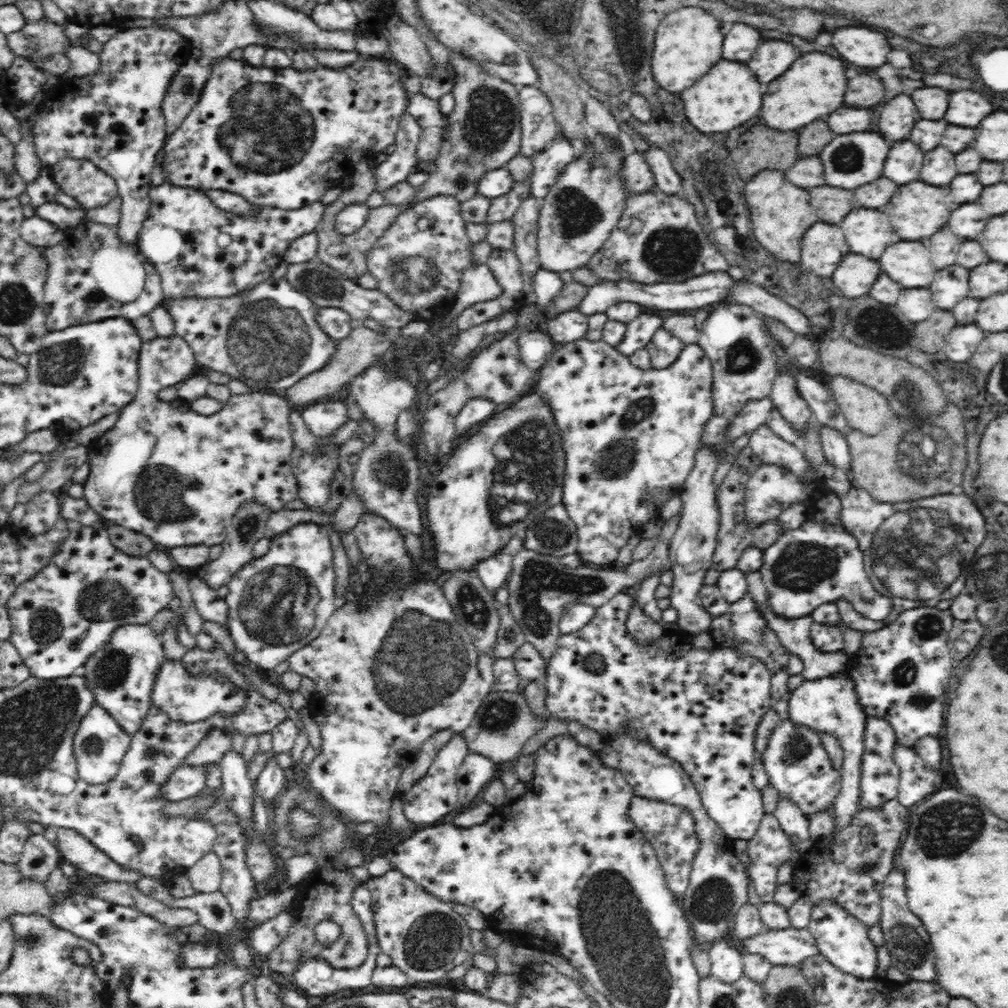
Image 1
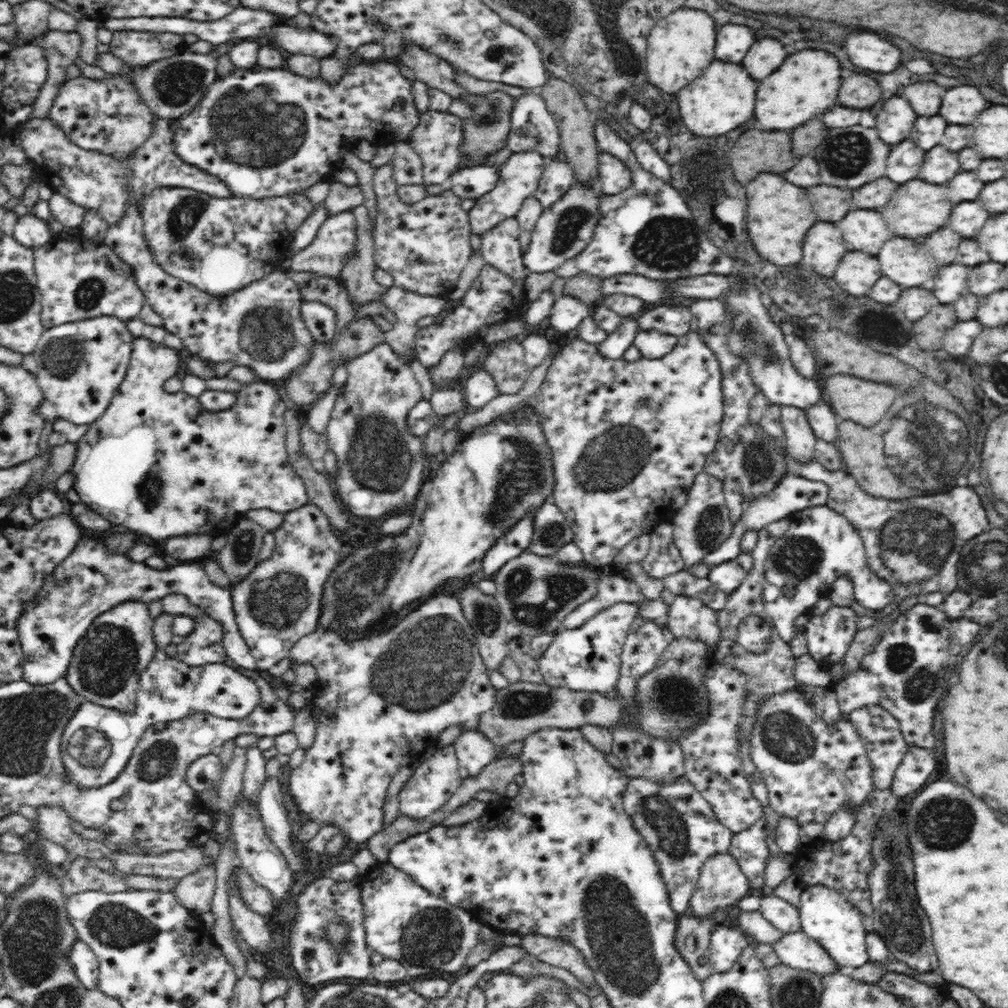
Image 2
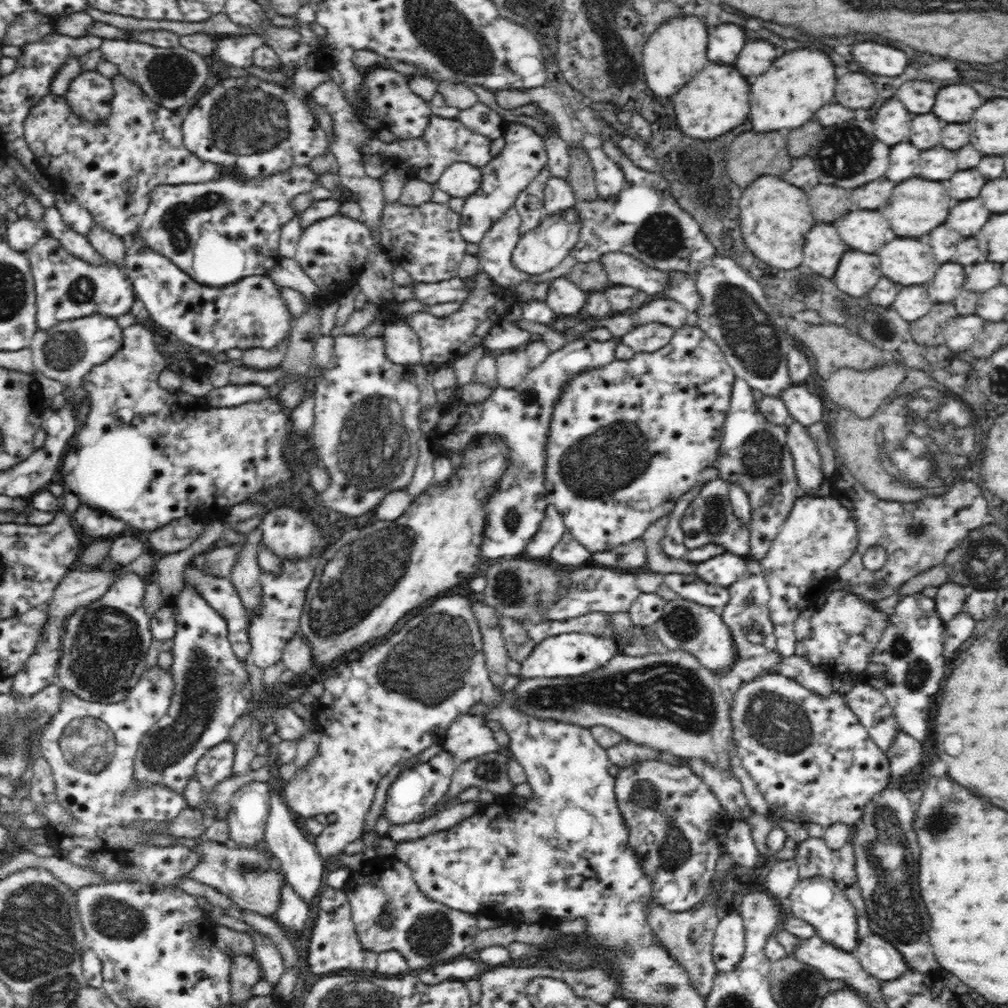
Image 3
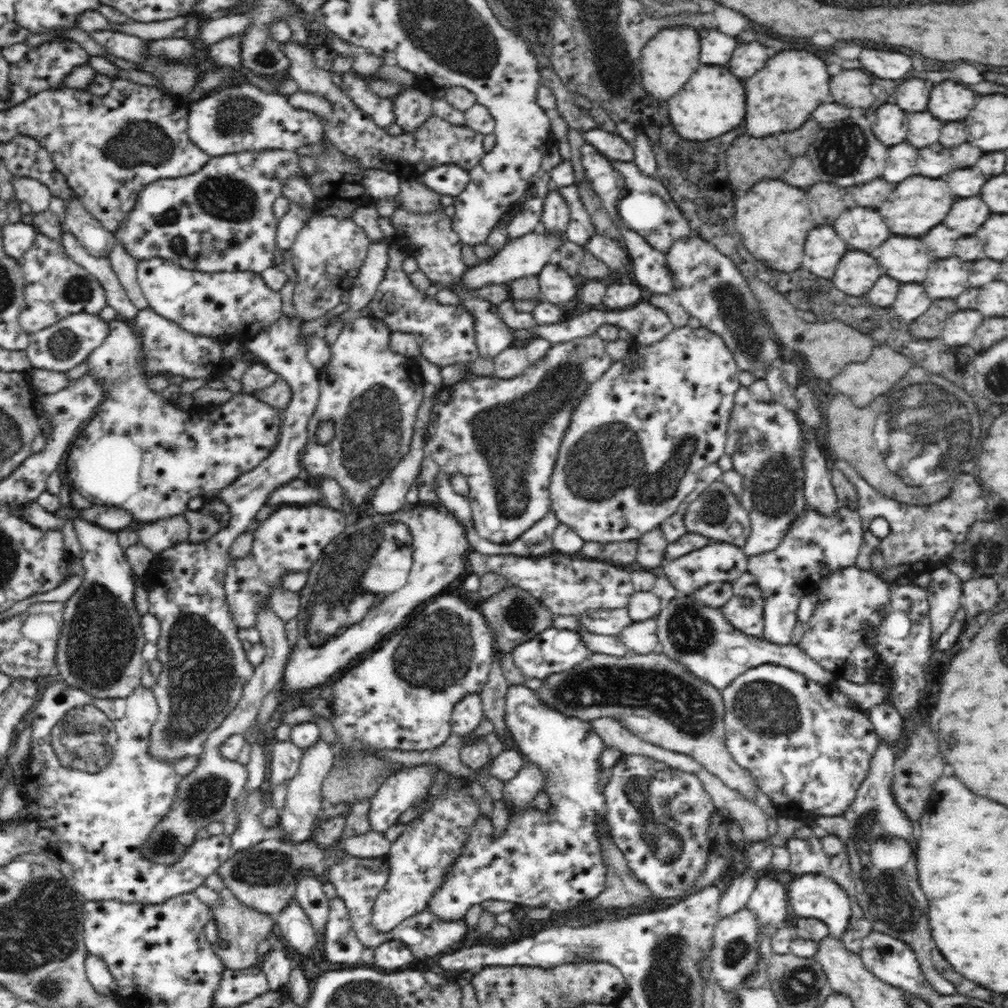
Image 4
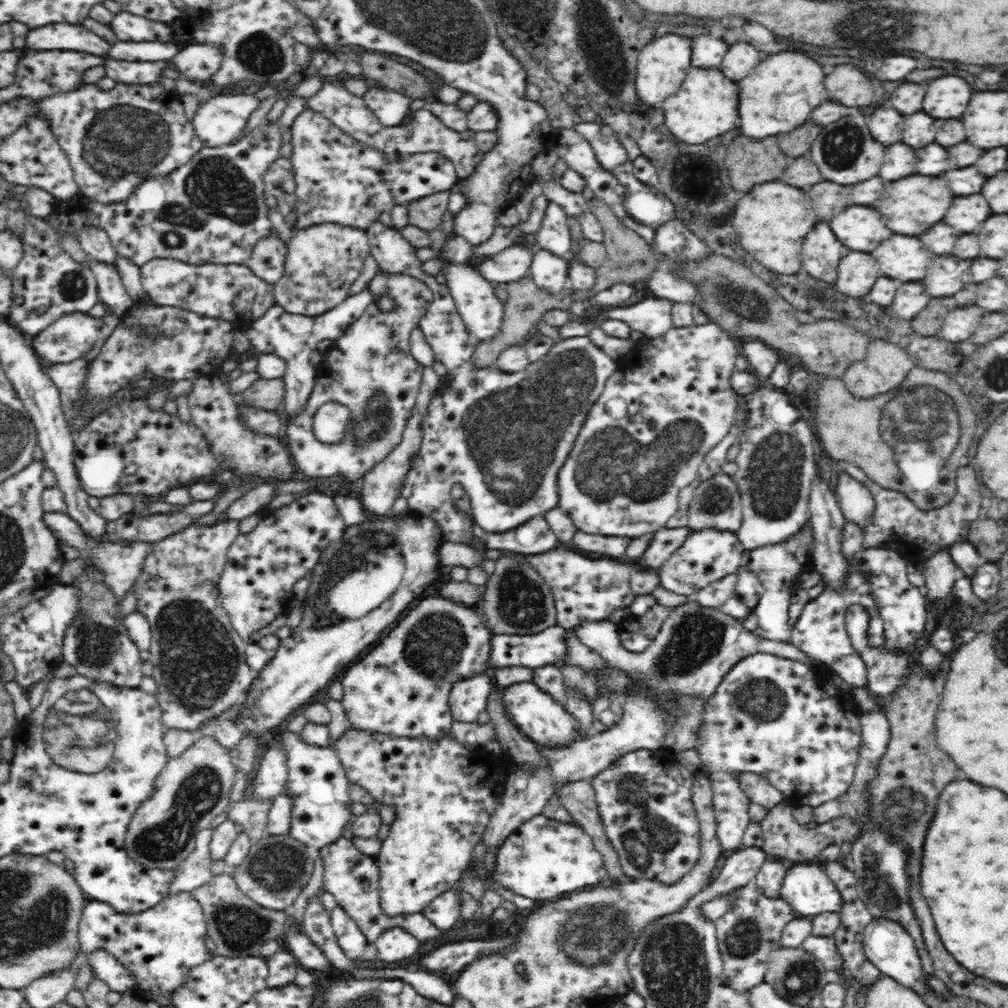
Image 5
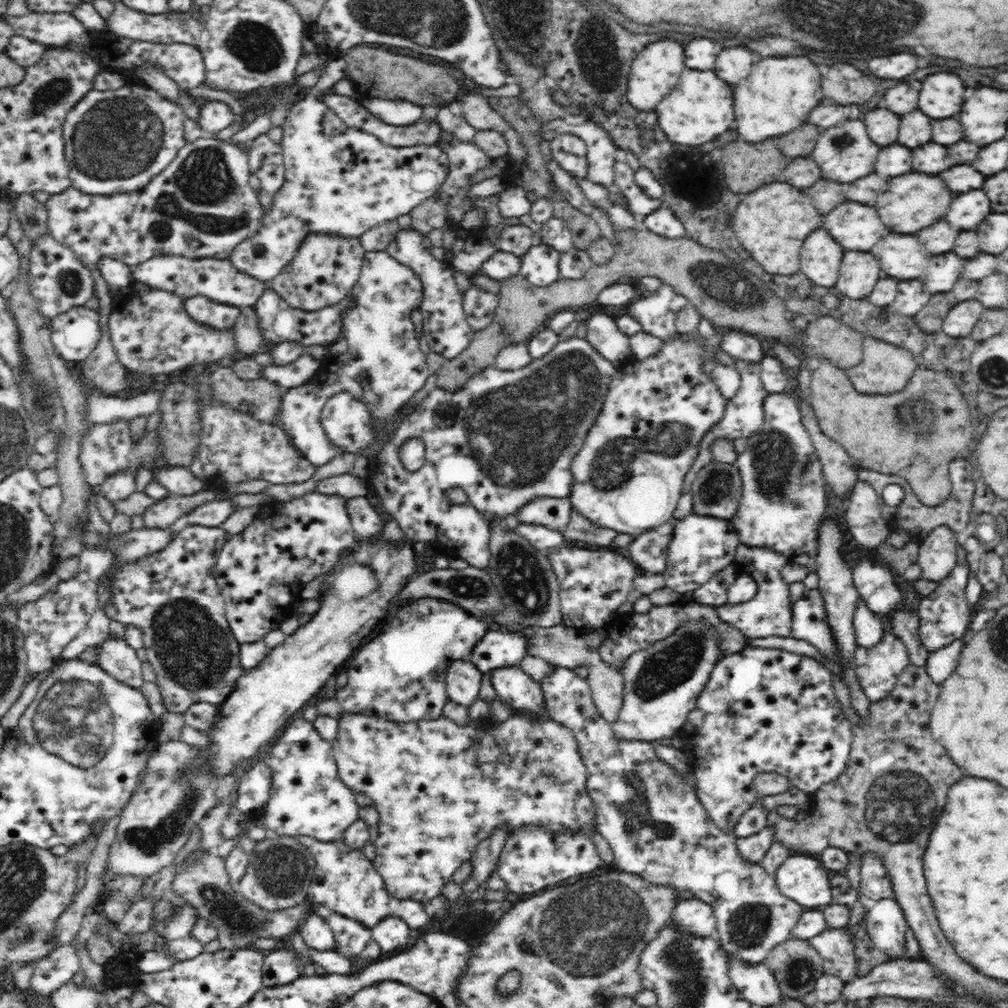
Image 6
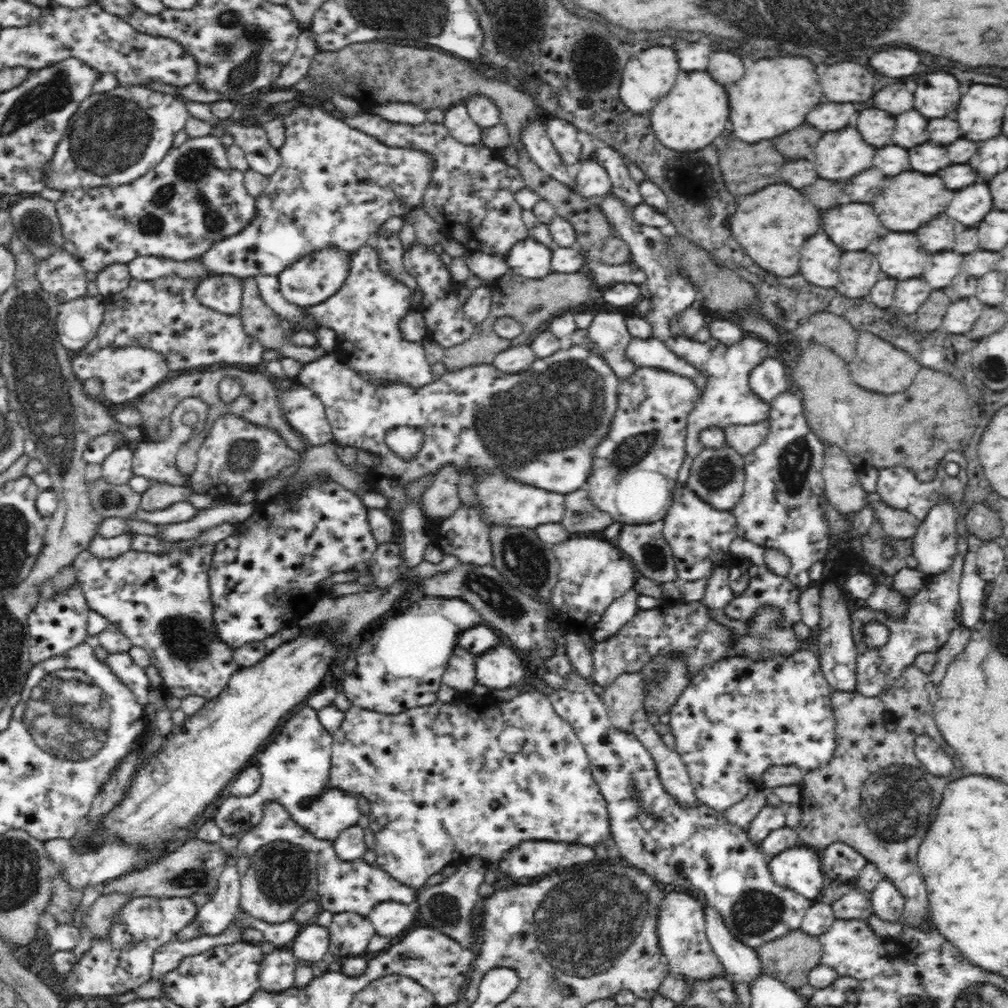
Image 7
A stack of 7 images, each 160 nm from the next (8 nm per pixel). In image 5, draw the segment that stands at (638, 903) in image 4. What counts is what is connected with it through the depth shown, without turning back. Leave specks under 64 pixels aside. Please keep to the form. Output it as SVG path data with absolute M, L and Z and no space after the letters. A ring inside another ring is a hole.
M591 781L566 783L556 796L575 824L582 827L591 836L595 848L604 859L604 866L607 869L606 879L613 881L630 879L621 870L617 852L605 836L605 826L601 822L600 813L597 810L596 795Z

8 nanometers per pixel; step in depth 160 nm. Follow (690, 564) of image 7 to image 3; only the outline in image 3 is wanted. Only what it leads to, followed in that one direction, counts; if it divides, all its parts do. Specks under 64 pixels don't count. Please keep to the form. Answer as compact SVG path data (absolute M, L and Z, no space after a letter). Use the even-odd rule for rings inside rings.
M722 553L712 560L701 561L694 564L694 572L697 578L704 582L729 588L749 569L748 560L731 553Z

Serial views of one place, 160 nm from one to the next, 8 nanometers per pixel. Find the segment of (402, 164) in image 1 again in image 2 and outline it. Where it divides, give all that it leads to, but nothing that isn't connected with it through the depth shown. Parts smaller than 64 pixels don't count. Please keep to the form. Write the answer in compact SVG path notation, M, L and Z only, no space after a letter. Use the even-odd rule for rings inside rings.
M392 162L376 168L373 175L374 192L377 196L377 213L375 214L375 252L373 254L375 268L390 274L393 285L404 291L422 296L446 297L458 284L458 279L468 264L473 249L470 246L469 213L461 205L462 198L445 186L436 194L428 193L424 199L414 204L406 204L397 195L399 186L394 179Z

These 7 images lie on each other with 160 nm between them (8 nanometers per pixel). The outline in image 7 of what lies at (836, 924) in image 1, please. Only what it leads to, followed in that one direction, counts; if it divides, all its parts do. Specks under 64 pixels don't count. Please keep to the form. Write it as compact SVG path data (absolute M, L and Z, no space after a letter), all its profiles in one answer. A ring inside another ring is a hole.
M796 845L769 859L769 869L777 885L792 889L808 900L823 894L828 879L821 869L820 852Z

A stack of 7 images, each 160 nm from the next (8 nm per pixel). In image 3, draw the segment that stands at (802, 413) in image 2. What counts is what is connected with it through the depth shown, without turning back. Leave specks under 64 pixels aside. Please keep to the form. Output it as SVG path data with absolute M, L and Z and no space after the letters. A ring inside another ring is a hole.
M789 421L787 427L787 445L792 453L796 478L802 492L814 493L826 479L820 467L820 454L814 440L798 421Z

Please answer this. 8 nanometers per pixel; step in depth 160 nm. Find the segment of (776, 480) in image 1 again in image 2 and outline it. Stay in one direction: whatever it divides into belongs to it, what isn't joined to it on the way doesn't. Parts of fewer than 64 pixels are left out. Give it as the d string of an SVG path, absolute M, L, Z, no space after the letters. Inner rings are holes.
M789 473L782 476L770 494L757 499L745 500L739 525L734 526L728 540L725 540L718 548L712 550L706 556L706 564L712 563L718 565L723 564L725 561L737 559L741 554L741 538L746 531L757 533L772 524L772 522L783 520L786 517L792 516L793 513L800 512L806 508L825 505L828 494L828 485L823 482L811 481Z

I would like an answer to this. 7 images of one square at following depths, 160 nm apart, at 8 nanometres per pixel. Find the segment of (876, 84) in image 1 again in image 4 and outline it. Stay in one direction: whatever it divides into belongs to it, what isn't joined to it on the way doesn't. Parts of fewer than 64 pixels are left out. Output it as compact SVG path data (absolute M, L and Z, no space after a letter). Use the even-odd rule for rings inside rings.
M842 70L838 76L834 76L832 96L836 102L860 108L868 108L874 100L870 94L870 80L862 70Z

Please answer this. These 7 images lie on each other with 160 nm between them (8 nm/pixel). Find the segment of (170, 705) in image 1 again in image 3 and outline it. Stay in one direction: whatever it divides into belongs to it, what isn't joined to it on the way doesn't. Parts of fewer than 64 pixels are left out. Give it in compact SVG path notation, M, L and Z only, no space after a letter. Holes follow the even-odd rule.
M157 664L147 668L144 671L144 674L138 680L136 686L129 690L127 697L123 701L117 701L114 704L106 704L99 702L90 702L82 700L76 694L70 697L65 697L62 699L61 707L59 713L56 713L49 723L45 726L44 732L41 732L39 736L38 745L40 746L39 750L41 751L42 756L49 762L49 766L52 769L53 773L53 781L54 781L54 791L55 794L58 794L58 804L70 814L70 816L74 816L76 818L76 824L74 826L63 826L63 825L52 825L49 824L44 829L44 838L48 840L48 844L50 846L54 846L58 848L58 852L63 856L66 856L70 862L73 862L75 865L93 868L95 872L99 872L99 874L103 874L104 878L107 880L116 880L116 876L120 876L120 874L132 874L133 880L137 880L138 882L144 882L146 884L152 884L161 890L175 890L178 888L178 882L181 879L187 878L190 876L190 872L194 870L196 864L200 862L200 858L190 850L190 848L180 848L180 846L176 846L176 848L158 848L158 850L154 850L152 846L148 846L148 844L142 844L140 842L140 838L142 838L142 834L140 832L136 832L136 830L128 830L128 822L146 822L146 820L157 820L160 822L164 820L164 822L170 822L172 818L176 818L176 815L179 812L182 812L184 808L187 808L187 801L182 795L178 795L178 793L174 793L174 791L170 791L168 787L160 787L160 785L144 785L142 782L135 777L135 754L137 753L137 748L139 747L140 741L143 739L143 736L152 728L153 724L156 724L160 718L164 715L168 714L168 709L170 708L171 698L173 695L173 676L170 668L162 668ZM75 756L94 756L92 758L94 760L94 766L86 764L85 760L81 757L75 758Z

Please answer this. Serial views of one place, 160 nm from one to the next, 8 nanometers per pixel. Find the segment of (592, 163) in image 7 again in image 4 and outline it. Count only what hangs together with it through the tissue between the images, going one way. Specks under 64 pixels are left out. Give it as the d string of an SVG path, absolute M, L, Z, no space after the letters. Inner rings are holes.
M593 129L583 133L587 143L594 145L597 150L611 161L633 162L636 151L620 134Z

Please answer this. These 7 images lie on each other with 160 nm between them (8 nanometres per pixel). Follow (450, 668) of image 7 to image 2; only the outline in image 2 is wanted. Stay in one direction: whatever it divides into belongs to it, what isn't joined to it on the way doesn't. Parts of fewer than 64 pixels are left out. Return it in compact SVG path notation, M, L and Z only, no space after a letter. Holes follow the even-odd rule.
M478 729L462 730L452 745L456 749L462 781L476 778L487 764L498 758L495 744Z

